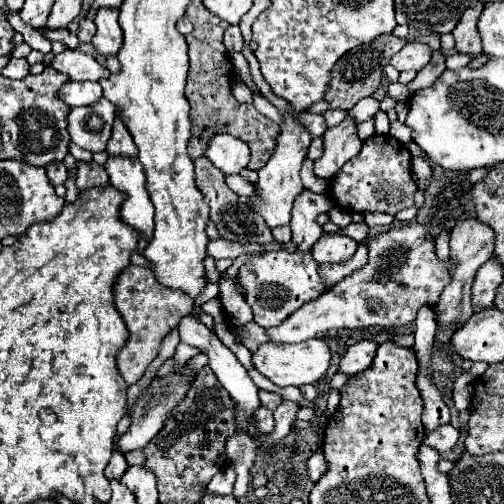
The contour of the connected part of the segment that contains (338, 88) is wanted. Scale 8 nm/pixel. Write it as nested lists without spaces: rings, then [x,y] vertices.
[[[382,34],[374,42],[362,44],[350,52],[346,52],[332,68],[332,78],[330,78],[328,90],[324,92],[324,100],[330,104],[330,108],[352,108],[360,98],[372,96],[382,84],[384,66],[388,64],[392,54],[396,54],[404,44],[406,44],[406,40],[396,38],[394,34]]]

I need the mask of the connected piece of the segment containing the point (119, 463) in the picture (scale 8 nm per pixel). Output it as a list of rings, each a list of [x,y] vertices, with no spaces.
[[[112,452],[112,458],[110,458],[110,462],[108,462],[108,466],[106,466],[106,470],[104,470],[104,474],[106,474],[106,478],[120,478],[124,472],[126,472],[126,468],[128,468],[128,464],[126,464],[126,460],[124,460],[124,454],[120,454],[120,452]]]

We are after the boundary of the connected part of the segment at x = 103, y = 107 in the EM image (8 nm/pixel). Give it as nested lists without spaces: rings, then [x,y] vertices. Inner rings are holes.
[[[100,98],[92,106],[72,108],[68,120],[68,132],[76,146],[94,152],[106,150],[106,142],[112,134],[116,108],[106,98]]]

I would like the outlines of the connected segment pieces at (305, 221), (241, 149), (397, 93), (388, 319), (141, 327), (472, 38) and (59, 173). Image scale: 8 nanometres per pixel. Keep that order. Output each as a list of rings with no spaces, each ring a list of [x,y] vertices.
[[[304,188],[292,208],[292,242],[298,244],[298,250],[312,250],[314,242],[322,236],[322,226],[316,222],[316,216],[322,212],[328,212],[332,208],[332,202],[324,198],[322,194],[314,194],[308,188]]]
[[[218,134],[210,140],[206,158],[224,174],[240,174],[250,162],[250,148],[230,134]]]
[[[394,82],[394,84],[390,84],[390,86],[388,86],[388,96],[396,98],[396,100],[400,100],[400,102],[406,102],[406,100],[408,100],[408,96],[410,96],[410,90],[408,90],[404,84]]]
[[[420,224],[396,226],[368,242],[370,260],[364,268],[342,278],[330,292],[318,300],[310,300],[292,312],[280,326],[268,328],[270,342],[304,342],[310,338],[326,338],[338,330],[380,326],[404,326],[416,320],[416,310],[426,304],[434,306],[442,288],[450,282],[450,260],[440,262],[434,254],[434,240]]]
[[[140,266],[124,268],[114,282],[112,294],[114,294],[114,306],[120,312],[124,324],[128,328],[128,340],[122,346],[122,350],[116,354],[116,364],[118,364],[120,376],[130,386],[130,384],[136,384],[144,376],[146,368],[158,356],[164,336],[178,326],[178,320],[184,314],[192,312],[194,300],[180,290],[162,286],[156,280],[152,270],[140,268]]]
[[[472,4],[472,8],[464,12],[462,20],[454,28],[452,34],[456,38],[456,50],[460,54],[468,54],[472,58],[482,56],[482,44],[480,44],[480,36],[476,28],[482,10],[484,10],[484,4]]]
[[[52,164],[50,168],[46,168],[46,174],[48,174],[48,180],[50,180],[52,186],[64,184],[66,178],[68,178],[68,172],[66,172],[64,164]]]

